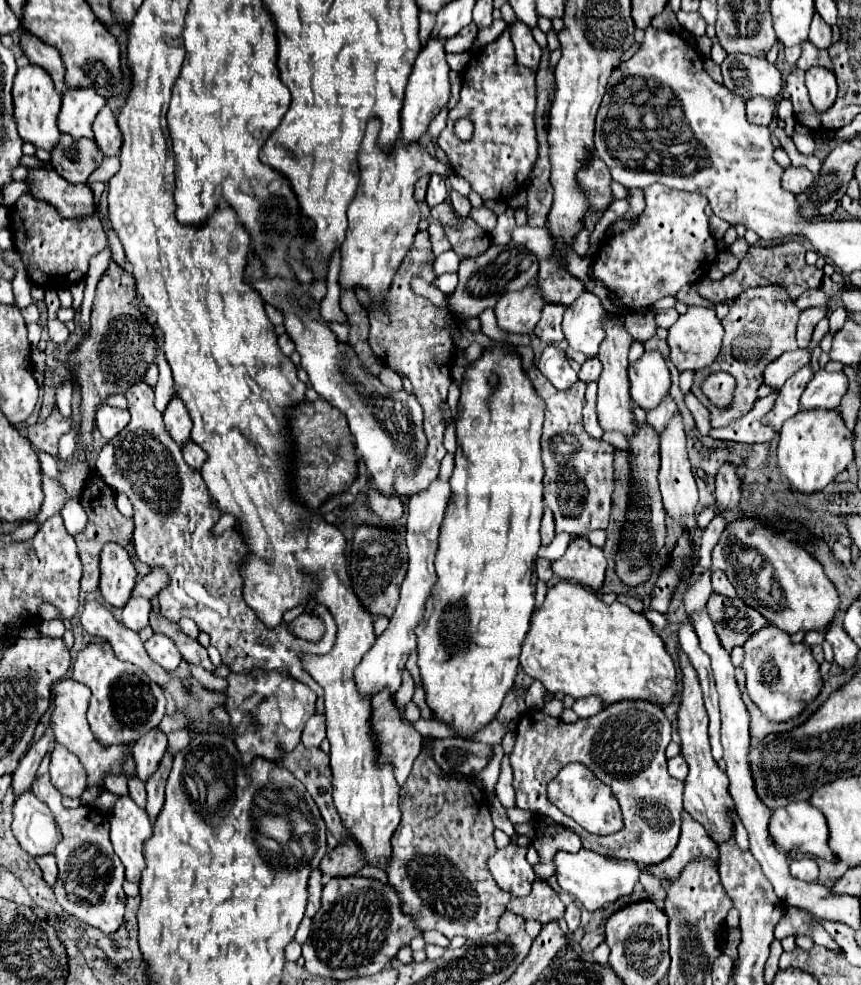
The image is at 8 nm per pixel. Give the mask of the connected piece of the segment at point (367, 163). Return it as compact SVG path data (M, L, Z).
M371 117L367 123L367 133L361 145L361 153L359 153L361 181L347 209L349 227L347 227L345 241L341 245L339 283L351 289L361 285L373 295L373 299L381 301L385 295L385 289L389 289L391 285L391 279L399 263L403 261L407 249L415 239L417 223L421 219L419 205L413 199L415 181L421 175L439 173L445 177L446 186L450 192L452 187L449 177L453 171L451 167L439 163L421 143L417 147L401 147L401 141L397 141L391 151L383 151L377 145L379 129L381 129L381 121Z

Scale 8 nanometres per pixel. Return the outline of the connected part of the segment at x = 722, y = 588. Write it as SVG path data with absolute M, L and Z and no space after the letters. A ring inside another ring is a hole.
M715 571L713 573L713 591L719 593L719 595L725 595L725 597L735 597L735 589L731 587L729 579L723 575L723 571Z

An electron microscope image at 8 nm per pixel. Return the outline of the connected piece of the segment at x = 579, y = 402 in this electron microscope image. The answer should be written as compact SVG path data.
M527 371L535 391L545 399L545 423L543 423L543 465L545 465L545 505L555 515L557 533L571 533L587 537L589 531L607 529L611 515L611 495L613 495L613 453L615 447L603 439L593 439L583 429L583 399L585 383L575 383L573 387L559 391L549 383L541 371Z

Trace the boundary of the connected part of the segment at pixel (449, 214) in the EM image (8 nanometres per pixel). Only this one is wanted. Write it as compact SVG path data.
M447 201L439 203L437 207L431 207L431 217L439 219L443 225L457 225L459 217L455 215L455 211L451 209L451 205Z

